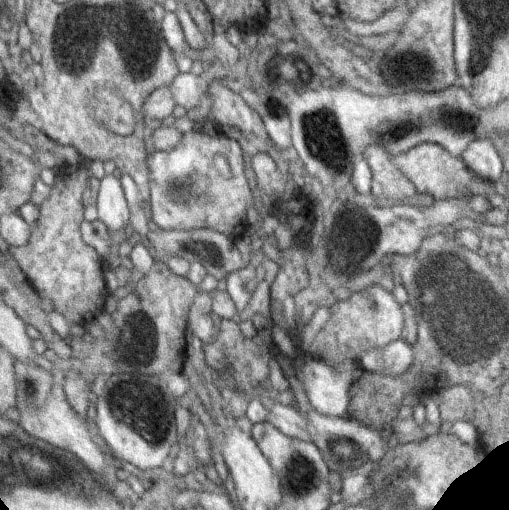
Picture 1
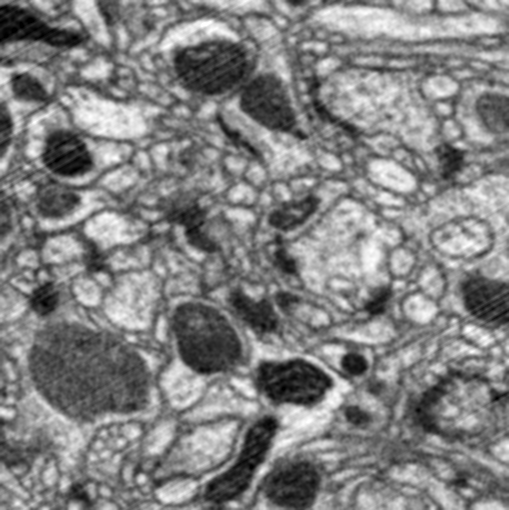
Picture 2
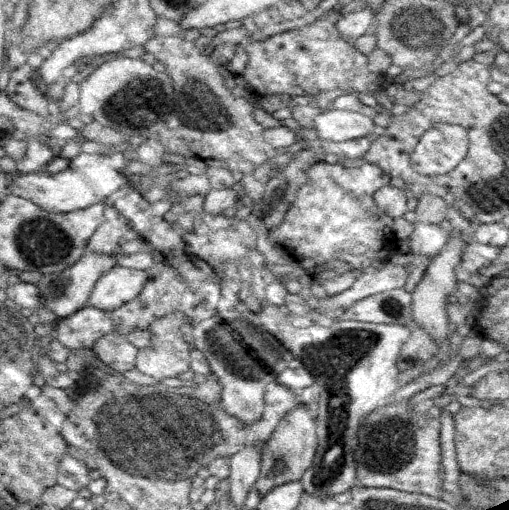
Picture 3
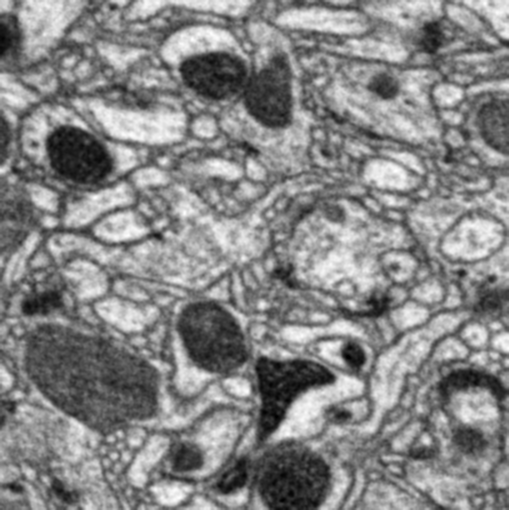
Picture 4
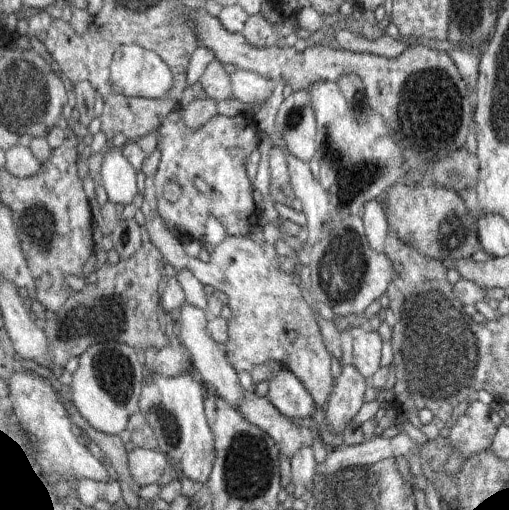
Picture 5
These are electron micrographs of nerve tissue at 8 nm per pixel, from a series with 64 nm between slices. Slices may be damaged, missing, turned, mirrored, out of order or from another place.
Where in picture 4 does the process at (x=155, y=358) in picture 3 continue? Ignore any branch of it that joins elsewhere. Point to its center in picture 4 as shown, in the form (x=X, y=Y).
(x=131, y=319)

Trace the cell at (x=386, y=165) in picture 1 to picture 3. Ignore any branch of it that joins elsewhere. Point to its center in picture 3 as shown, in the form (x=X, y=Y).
(x=148, y=442)

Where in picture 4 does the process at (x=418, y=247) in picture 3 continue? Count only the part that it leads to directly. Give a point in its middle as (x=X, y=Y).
(x=410, y=316)

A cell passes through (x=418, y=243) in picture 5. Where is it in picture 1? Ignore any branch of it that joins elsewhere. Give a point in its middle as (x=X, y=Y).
(x=430, y=169)

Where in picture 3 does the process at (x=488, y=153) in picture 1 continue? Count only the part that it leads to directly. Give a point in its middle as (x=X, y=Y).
(x=274, y=505)

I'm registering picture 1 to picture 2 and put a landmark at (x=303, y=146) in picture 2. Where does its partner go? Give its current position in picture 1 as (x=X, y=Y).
(x=146, y=288)

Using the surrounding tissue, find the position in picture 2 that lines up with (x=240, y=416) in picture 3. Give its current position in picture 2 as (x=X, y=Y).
(x=174, y=395)

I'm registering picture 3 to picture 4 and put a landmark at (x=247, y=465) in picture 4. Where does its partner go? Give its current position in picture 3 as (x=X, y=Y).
(x=337, y=444)

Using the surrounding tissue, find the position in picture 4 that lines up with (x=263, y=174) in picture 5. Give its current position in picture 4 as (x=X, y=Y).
(x=316, y=303)

